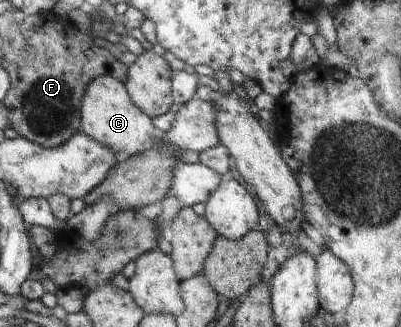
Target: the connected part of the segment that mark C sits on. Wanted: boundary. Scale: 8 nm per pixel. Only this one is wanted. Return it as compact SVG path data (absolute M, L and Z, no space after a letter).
M102 75L87 83L81 104L81 130L97 143L107 145L116 156L133 157L162 135L163 131L156 128L151 120L135 107L124 83L118 79Z

